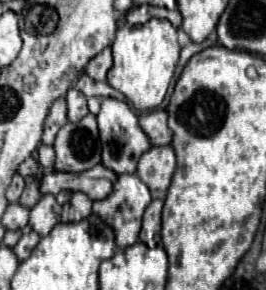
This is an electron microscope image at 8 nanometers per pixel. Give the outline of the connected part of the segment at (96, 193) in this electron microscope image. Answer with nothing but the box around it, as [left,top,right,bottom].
[39,163,117,201]

